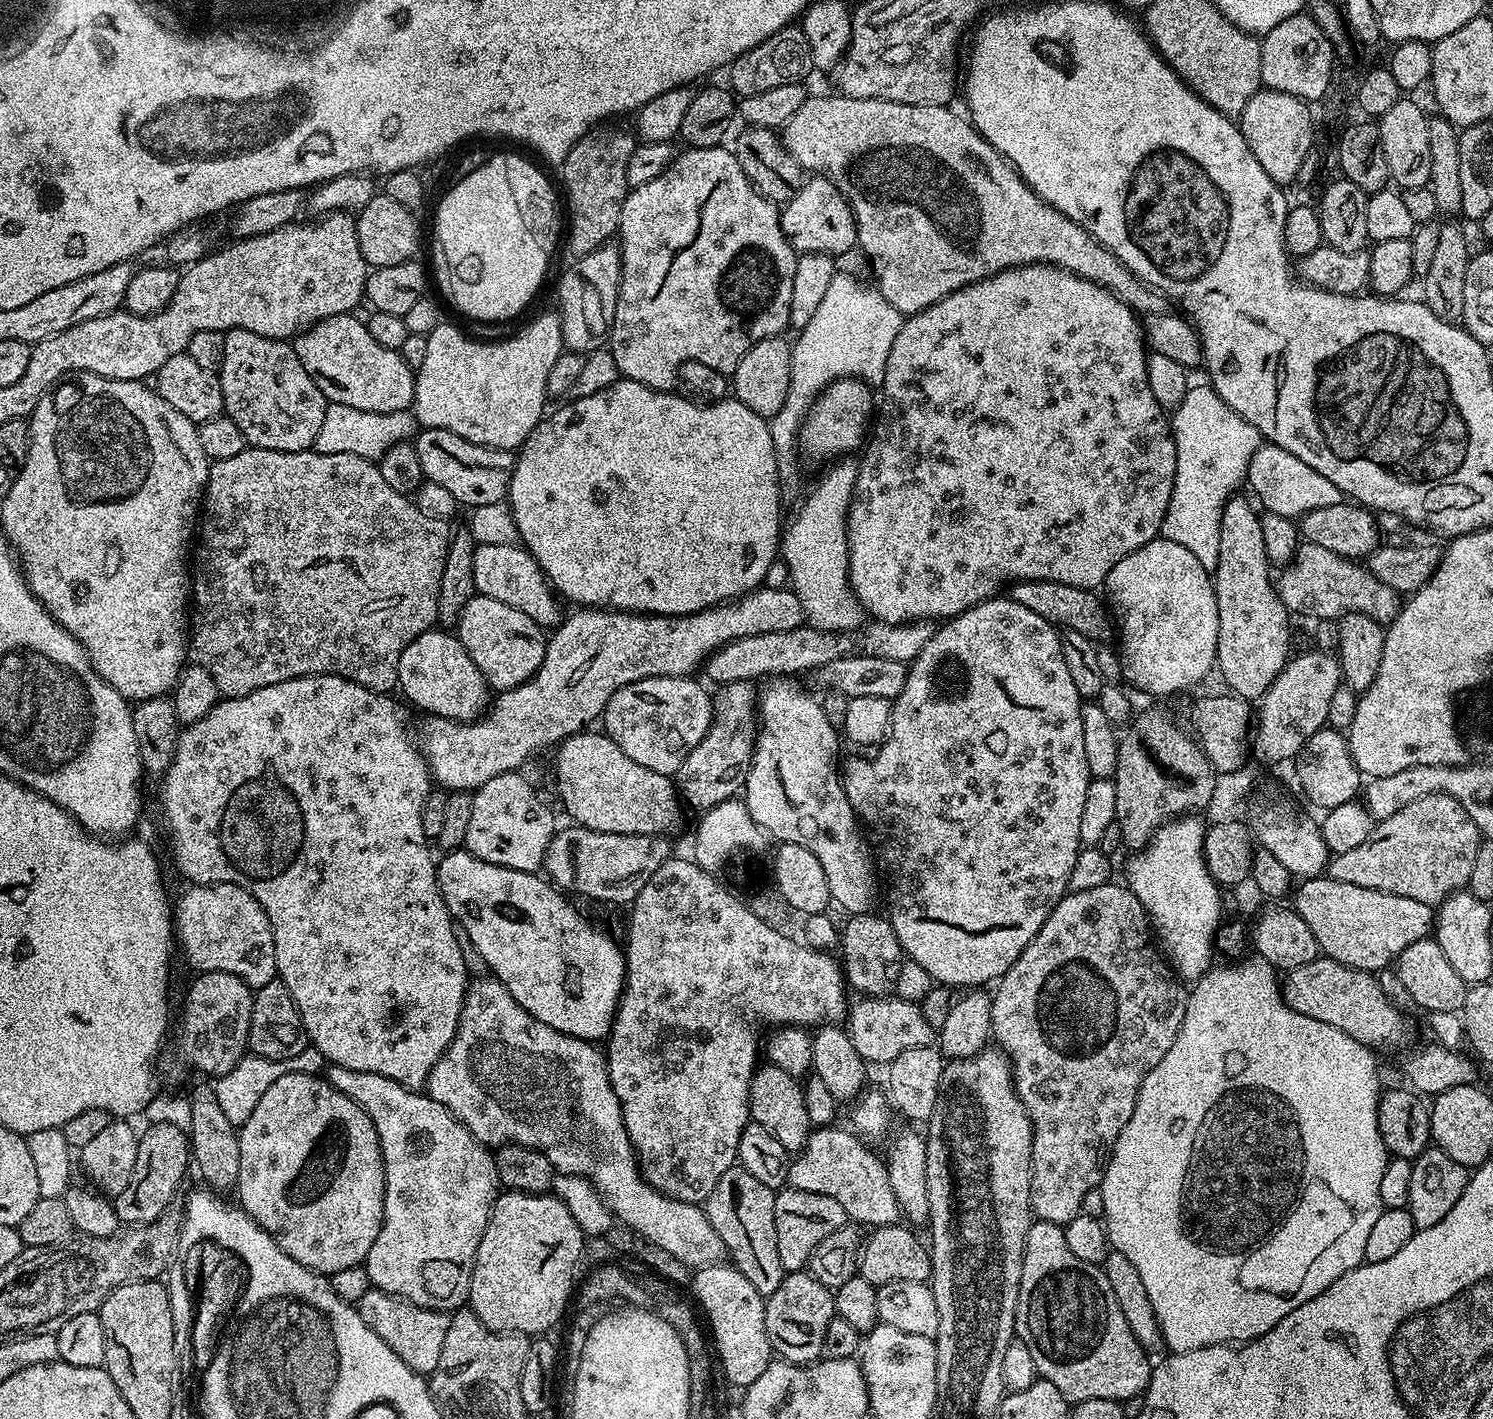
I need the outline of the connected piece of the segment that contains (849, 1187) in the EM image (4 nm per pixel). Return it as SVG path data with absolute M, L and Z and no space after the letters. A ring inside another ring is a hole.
M816 1126L808 1136L806 1146L801 1152L795 1153L794 1159L788 1166L787 1187L806 1190L810 1194L826 1194L834 1198L846 1210L849 1221L857 1225L881 1228L887 1224L895 1224L901 1219L902 1213L894 1198L894 1190L890 1190L890 1178L885 1161L875 1156L873 1149L860 1137L853 1135L847 1128L837 1126Z

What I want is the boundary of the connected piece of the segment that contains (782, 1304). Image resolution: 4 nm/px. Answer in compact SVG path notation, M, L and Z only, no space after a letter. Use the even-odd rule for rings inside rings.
M807 1270L789 1272L784 1281L774 1290L774 1294L767 1296L764 1302L764 1317L766 1318L766 1334L772 1343L773 1353L779 1359L789 1360L791 1364L810 1364L821 1359L826 1338L826 1326L836 1315L836 1297L833 1289L822 1286L818 1278L814 1278Z

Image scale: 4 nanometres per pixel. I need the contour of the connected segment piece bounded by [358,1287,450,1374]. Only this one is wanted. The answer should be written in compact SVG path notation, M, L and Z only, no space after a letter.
M371 1287L362 1295L358 1307L362 1322L410 1366L410 1370L421 1374L431 1374L438 1366L438 1358L442 1358L442 1344L446 1342L446 1330L450 1319L449 1313L435 1312L432 1308L423 1308L409 1300L403 1300L380 1288Z

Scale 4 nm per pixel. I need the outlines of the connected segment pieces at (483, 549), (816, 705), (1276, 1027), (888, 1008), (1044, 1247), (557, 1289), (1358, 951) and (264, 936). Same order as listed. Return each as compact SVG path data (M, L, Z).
M519 543L479 545L474 554L474 586L479 595L498 598L498 602L506 602L506 606L522 610L526 618L545 630L555 629L561 623L561 601L554 595L554 589L536 559Z
M781 676L779 678L768 678L763 681L764 689L761 687L758 692L758 731L756 733L756 749L752 752L752 765L748 768L748 777L744 779L744 787L742 789L742 799L744 805L750 810L750 814L754 818L756 825L762 829L769 837L772 836L776 842L780 844L797 844L798 846L806 846L806 850L810 850L810 854L814 854L814 858L818 858L818 863L822 865L822 870L826 870L826 882L830 882L830 894L833 901L838 905L841 904L845 908L848 916L861 916L863 912L873 911L876 904L876 876L872 873L872 864L874 868L874 852L870 847L869 841L860 837L862 825L856 818L856 812L850 806L850 798L846 798L846 790L844 789L844 781L842 772L836 764L836 755L840 752L840 740L838 729L830 722L830 718L826 718L826 714L822 710L820 700L812 697L806 689L802 688L798 681L793 680L791 676Z
M1251 959L1228 964L1225 968L1213 967L1191 985L1178 1038L1174 1038L1174 1046L1166 1050L1166 1058L1146 1074L1138 1090L1134 1114L1130 1114L1130 1122L1122 1126L1112 1145L1104 1178L1100 1181L1104 1203L1102 1223L1108 1229L1111 1247L1126 1254L1137 1268L1142 1286L1146 1286L1146 1294L1150 1294L1150 1306L1154 1306L1164 1344L1172 1354L1193 1352L1215 1344L1232 1346L1237 1342L1256 1340L1278 1326L1290 1310L1298 1310L1302 1302L1310 1302L1310 1298L1322 1294L1326 1286L1338 1282L1342 1274L1365 1263L1366 1237L1384 1208L1378 1194L1378 1182L1382 1182L1382 1170L1386 1170L1390 1153L1378 1130L1382 1085L1380 1068L1376 1065L1377 1053L1326 1022L1290 1010L1284 1003L1282 980L1277 969L1265 960Z
M857 995L848 1005L846 1031L854 1042L854 1050L869 1065L887 1066L902 1050L926 1048L933 1043L934 1030L922 1014L915 1000L903 1000L897 996Z
M1036 1220L1026 1234L1026 1246L1024 1247L1024 1261L1022 1262L1022 1278L1018 1286L1018 1306L1016 1307L1016 1327L1015 1335L1022 1343L1028 1347L1028 1356L1032 1359L1032 1364L1037 1368L1039 1375L1043 1379L1049 1380L1070 1402L1079 1402L1081 1400L1093 1400L1094 1398L1106 1398L1123 1402L1135 1395L1143 1393L1148 1387L1152 1370L1153 1361L1148 1361L1149 1353L1140 1345L1138 1338L1134 1338L1134 1330L1130 1330L1130 1325L1126 1322L1122 1314L1122 1306L1118 1306L1118 1298L1114 1298L1114 1290L1110 1290L1110 1282L1106 1278L1103 1267L1099 1264L1082 1262L1082 1258L1077 1258L1066 1243L1066 1234L1061 1225L1045 1220Z
M501 1191L492 1204L482 1242L472 1267L467 1303L491 1332L523 1334L529 1338L548 1331L564 1316L574 1296L572 1271L578 1268L586 1235L563 1202L553 1194L535 1196L525 1192Z
M1327 876L1305 879L1295 889L1293 898L1293 908L1314 934L1321 953L1360 972L1377 974L1395 965L1406 946L1425 939L1434 928L1431 904L1354 886L1354 882L1338 882Z
M198 884L188 886L184 897L174 904L174 936L178 948L184 951L188 964L197 968L197 973L225 972L234 974L238 979L255 990L266 986L266 982L277 979L276 959L274 958L274 942L272 927L262 910L262 906L242 886L233 884Z

